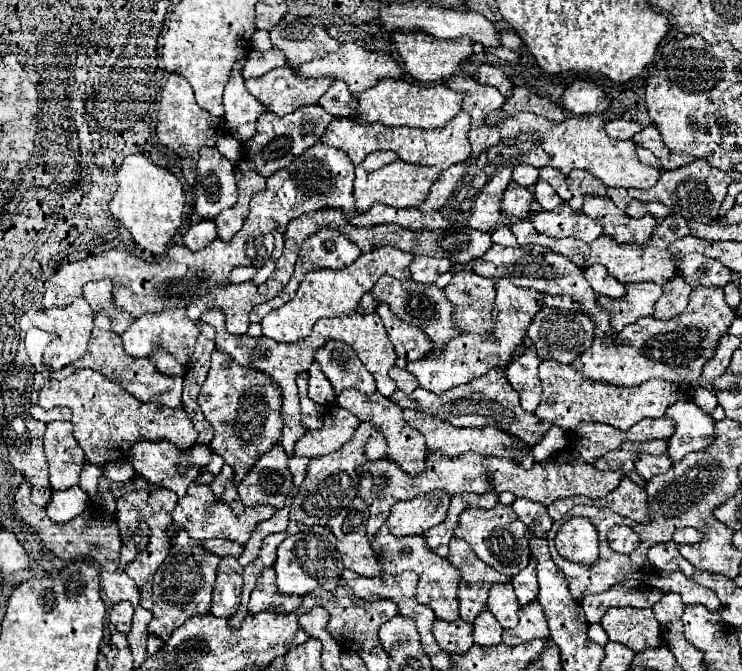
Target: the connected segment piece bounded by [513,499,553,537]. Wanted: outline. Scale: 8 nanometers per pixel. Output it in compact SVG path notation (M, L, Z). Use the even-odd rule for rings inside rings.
M517 499L513 505L513 511L525 525L529 525L535 531L537 537L543 537L553 525L553 519L547 515L547 509L535 501Z

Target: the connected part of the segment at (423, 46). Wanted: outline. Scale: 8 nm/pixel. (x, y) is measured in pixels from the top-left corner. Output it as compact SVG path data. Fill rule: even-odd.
M395 31L393 33L393 41L397 47L397 53L403 59L403 67L405 71L423 83L431 83L431 81L447 81L455 75L455 71L459 69L459 65L473 53L471 45L473 41L463 37L463 39L435 39L427 33L401 33Z

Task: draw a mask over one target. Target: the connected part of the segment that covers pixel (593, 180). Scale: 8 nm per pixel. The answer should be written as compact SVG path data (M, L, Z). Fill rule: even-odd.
M573 169L567 175L567 183L569 183L569 191L573 193L573 197L565 205L571 205L571 209L575 209L575 211L581 209L585 195L595 195L595 197L603 195L603 197L607 197L607 187L589 171Z

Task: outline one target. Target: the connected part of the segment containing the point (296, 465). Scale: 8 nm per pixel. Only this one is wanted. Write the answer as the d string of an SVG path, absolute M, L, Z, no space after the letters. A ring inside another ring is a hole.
M295 457L293 461L289 461L289 469L291 469L291 473L293 473L293 483L295 483L295 485L301 485L301 481L303 481L303 477L305 477L305 467L307 467L307 463L309 463L309 459L305 459L305 457Z

